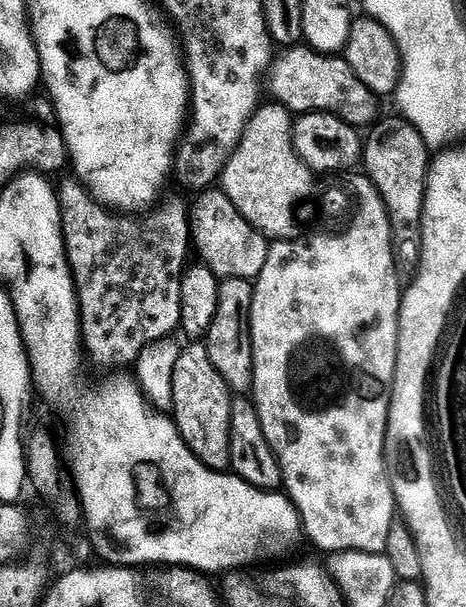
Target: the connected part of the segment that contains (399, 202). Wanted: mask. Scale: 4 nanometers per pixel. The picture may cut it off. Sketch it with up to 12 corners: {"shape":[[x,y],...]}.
{"shape":[[404,117],[363,143],[398,264],[421,262],[431,149]]}

